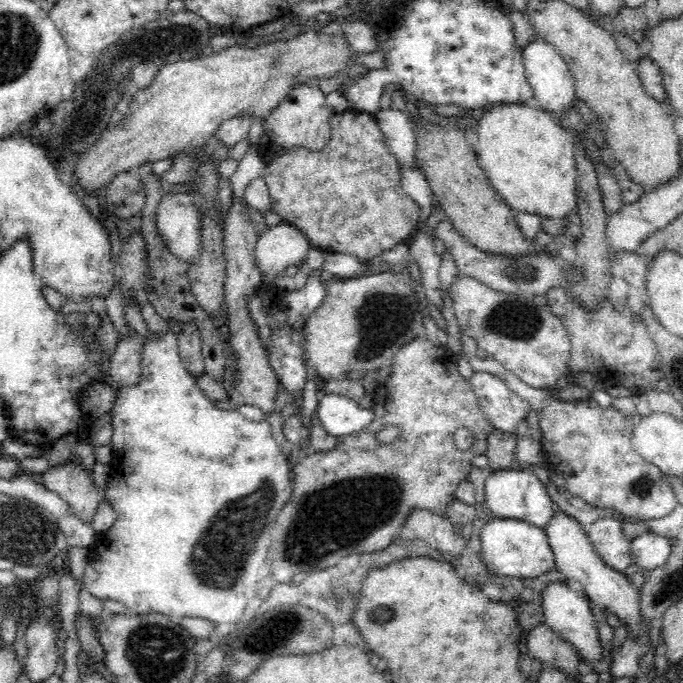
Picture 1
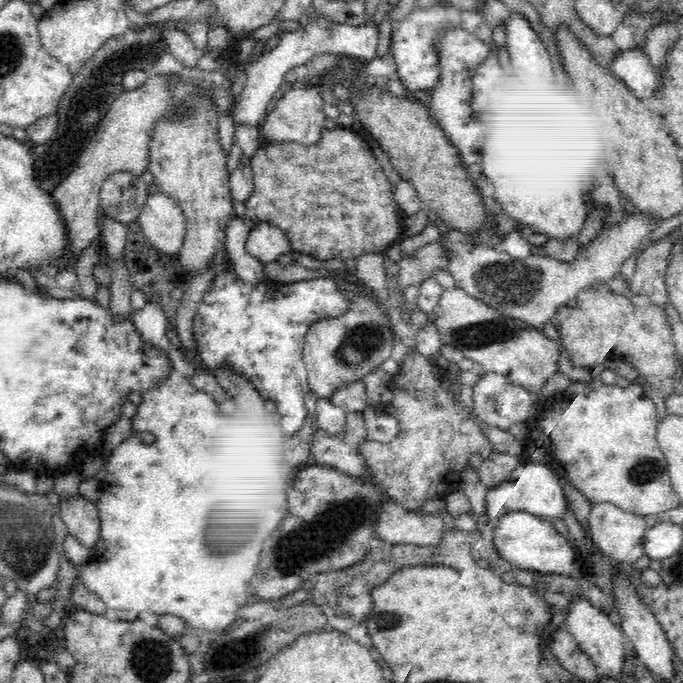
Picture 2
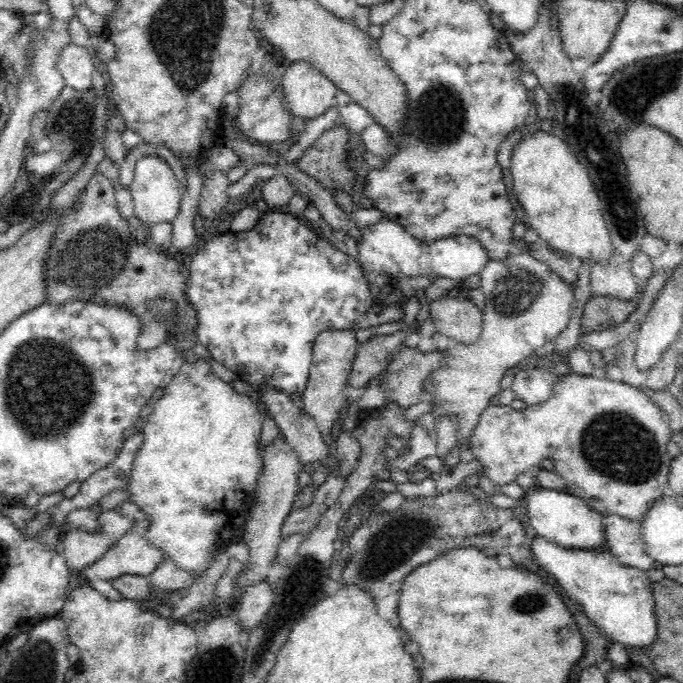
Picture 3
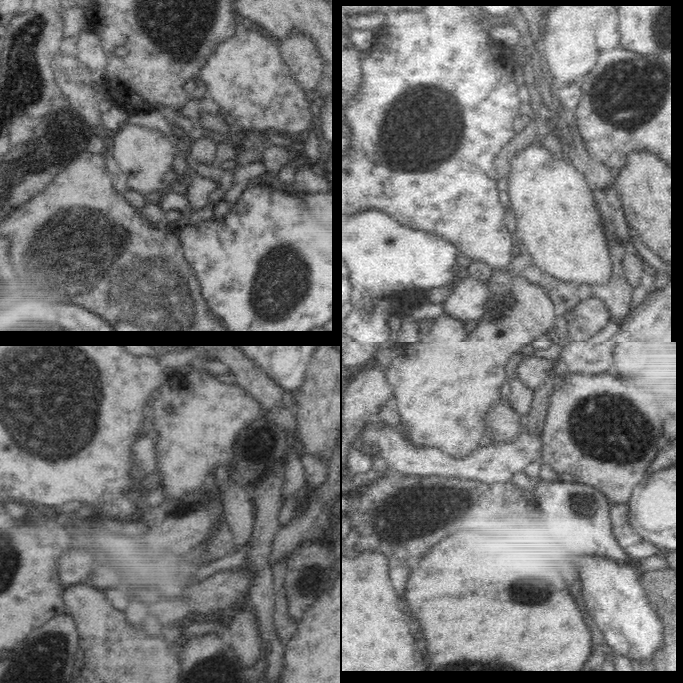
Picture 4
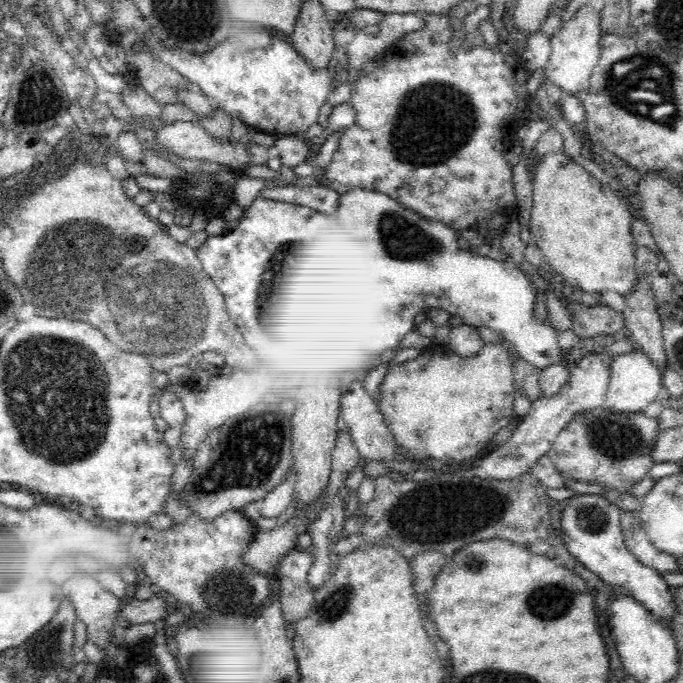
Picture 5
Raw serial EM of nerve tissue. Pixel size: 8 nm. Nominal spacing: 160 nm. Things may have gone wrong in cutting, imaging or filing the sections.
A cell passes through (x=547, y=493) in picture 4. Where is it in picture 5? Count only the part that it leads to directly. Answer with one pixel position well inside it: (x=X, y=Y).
(x=591, y=526)

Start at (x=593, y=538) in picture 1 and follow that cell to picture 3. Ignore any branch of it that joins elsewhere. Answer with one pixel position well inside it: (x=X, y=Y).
(x=623, y=539)

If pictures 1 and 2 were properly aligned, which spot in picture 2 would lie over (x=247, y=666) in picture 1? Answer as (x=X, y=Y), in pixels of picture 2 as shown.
(x=241, y=676)

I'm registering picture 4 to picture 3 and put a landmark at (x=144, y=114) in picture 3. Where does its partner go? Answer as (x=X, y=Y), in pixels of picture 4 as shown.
(x=134, y=103)

